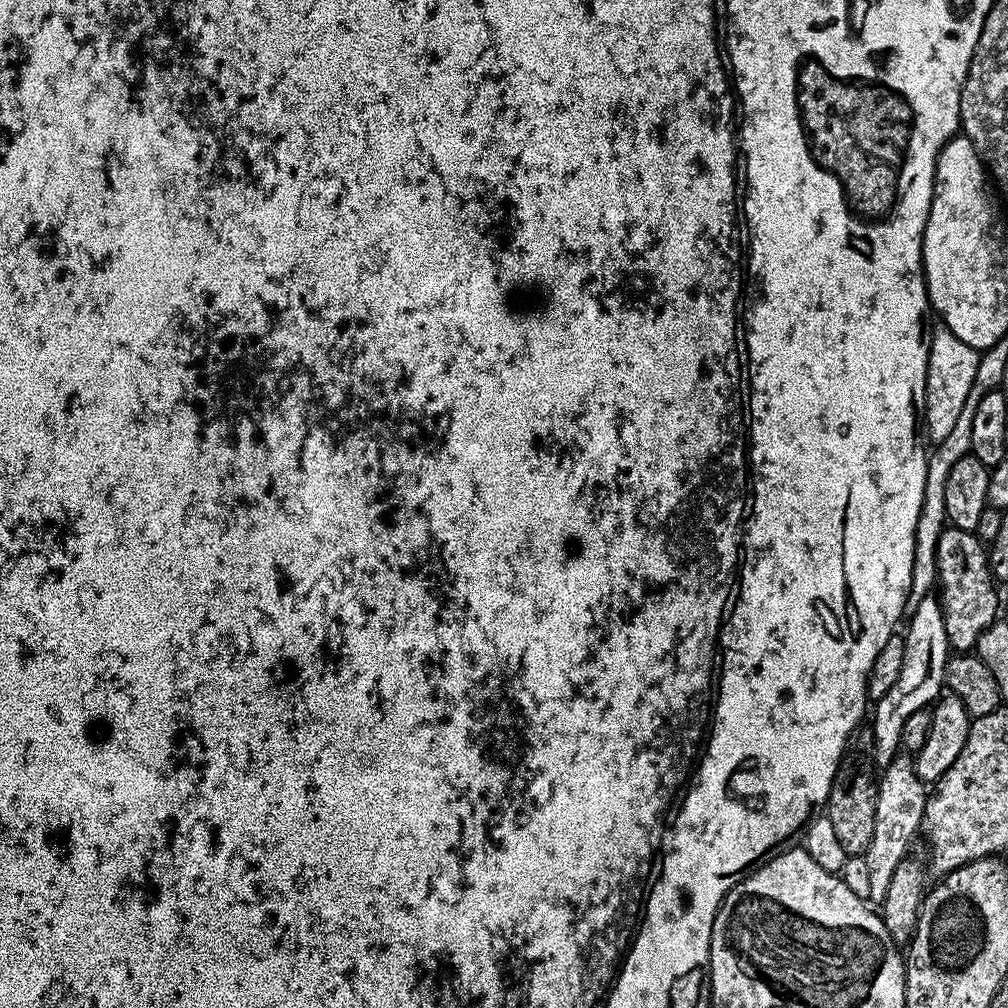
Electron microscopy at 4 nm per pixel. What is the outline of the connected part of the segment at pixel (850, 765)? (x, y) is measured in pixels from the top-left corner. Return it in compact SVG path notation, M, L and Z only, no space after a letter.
M864 726L850 741L850 747L836 772L826 805L826 815L830 822L834 822L834 830L849 857L867 853L874 838L877 787L878 769L872 759L872 730L871 727Z

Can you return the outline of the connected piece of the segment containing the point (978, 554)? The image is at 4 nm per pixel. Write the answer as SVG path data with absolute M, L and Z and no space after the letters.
M945 527L936 547L936 571L938 588L944 591L944 621L948 635L948 647L953 653L968 654L975 649L980 635L996 623L1000 612L1000 596L996 593L997 581L992 579L988 565L988 551L985 541L971 532Z

